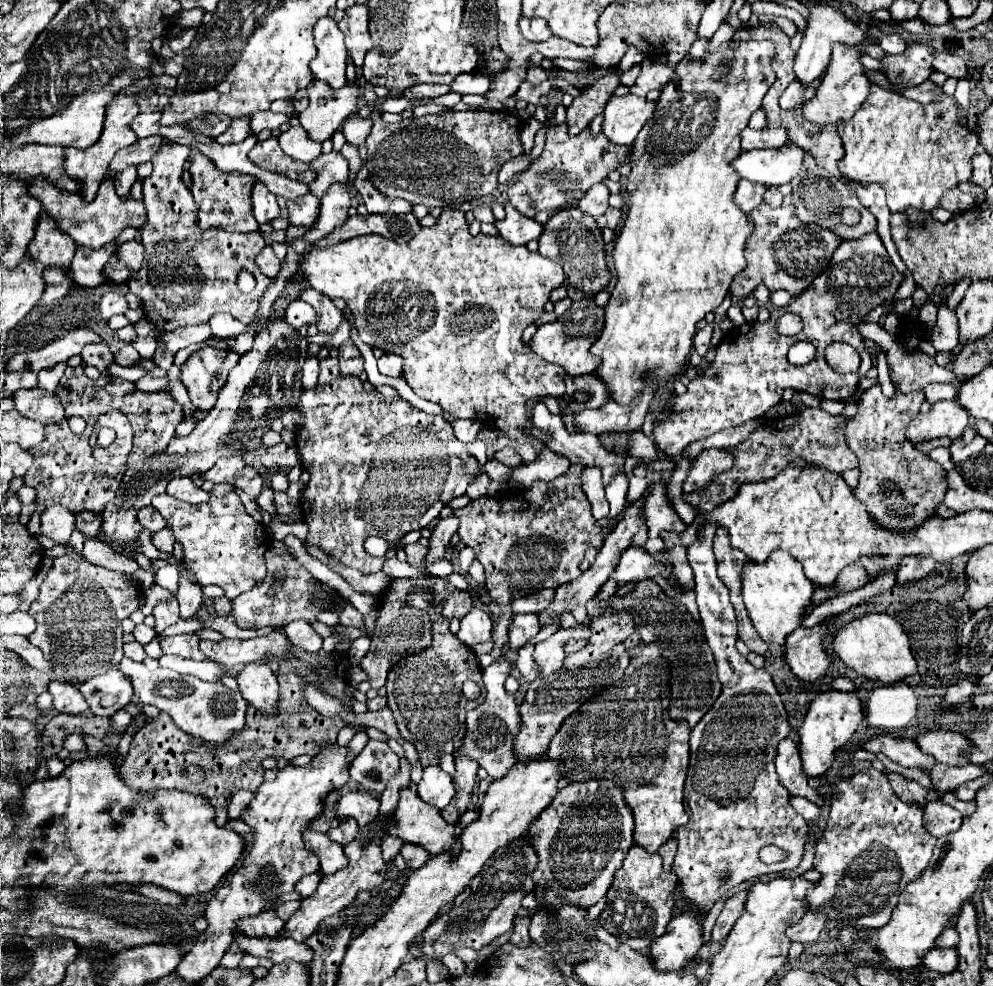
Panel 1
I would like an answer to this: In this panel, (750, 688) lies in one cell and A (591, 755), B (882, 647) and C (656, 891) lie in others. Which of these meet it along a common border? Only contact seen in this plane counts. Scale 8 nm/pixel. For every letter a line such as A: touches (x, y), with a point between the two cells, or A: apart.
A: touches (684, 785)
B: apart
C: touches (676, 876)

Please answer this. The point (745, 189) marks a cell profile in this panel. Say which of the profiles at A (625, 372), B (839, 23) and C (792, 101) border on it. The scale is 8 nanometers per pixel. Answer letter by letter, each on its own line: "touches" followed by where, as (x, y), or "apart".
A: touches (735, 200)
B: apart
C: apart

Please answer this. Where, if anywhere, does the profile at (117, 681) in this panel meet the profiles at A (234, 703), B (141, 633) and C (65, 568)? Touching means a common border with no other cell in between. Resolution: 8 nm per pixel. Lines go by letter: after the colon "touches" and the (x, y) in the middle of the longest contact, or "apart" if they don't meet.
A: touches (129, 681)
B: apart
C: touches (84, 681)

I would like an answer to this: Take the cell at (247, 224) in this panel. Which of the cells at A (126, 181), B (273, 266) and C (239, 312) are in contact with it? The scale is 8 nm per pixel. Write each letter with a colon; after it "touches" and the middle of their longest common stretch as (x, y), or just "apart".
A: apart
B: apart
C: touches (213, 228)

